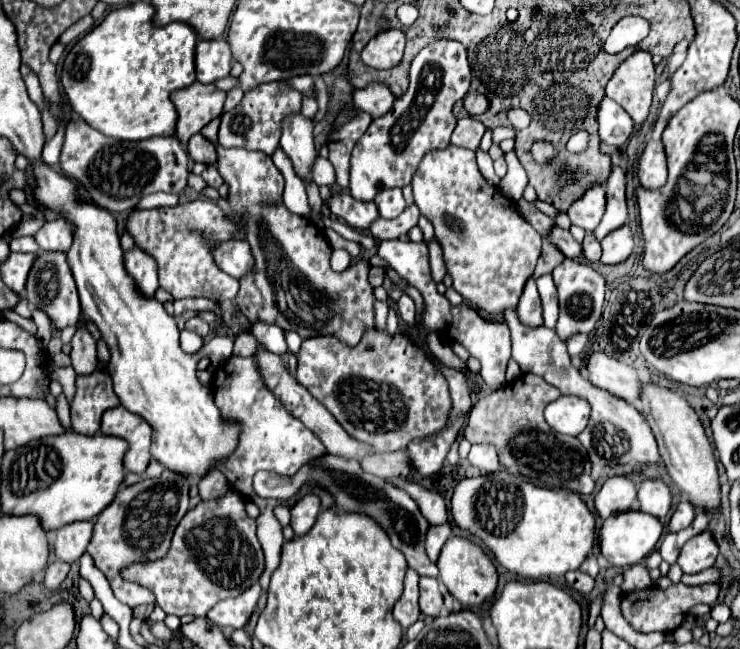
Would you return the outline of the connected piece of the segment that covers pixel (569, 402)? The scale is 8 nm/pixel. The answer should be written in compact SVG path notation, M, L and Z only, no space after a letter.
M559 396L545 408L545 420L561 434L577 436L589 422L589 404L579 396Z

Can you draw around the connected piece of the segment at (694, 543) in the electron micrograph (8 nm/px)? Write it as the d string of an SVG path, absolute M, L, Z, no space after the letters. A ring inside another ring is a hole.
M709 530L693 536L685 542L681 548L681 554L677 558L677 564L685 574L697 574L705 568L711 568L715 564L715 558L719 554L719 546Z

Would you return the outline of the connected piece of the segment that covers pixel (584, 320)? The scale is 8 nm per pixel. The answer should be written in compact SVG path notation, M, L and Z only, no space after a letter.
M565 258L555 270L553 270L553 278L555 278L555 286L559 292L559 320L557 320L557 334L561 340L567 340L571 334L575 332L583 332L589 334L595 328L595 322L601 316L603 310L603 300L605 300L605 278L595 272L589 264L573 260L573 258Z

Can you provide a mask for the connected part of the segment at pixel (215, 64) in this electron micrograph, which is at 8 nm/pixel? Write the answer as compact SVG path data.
M225 38L221 40L199 40L195 48L195 72L197 80L211 84L219 78L229 76L231 70L231 48Z

